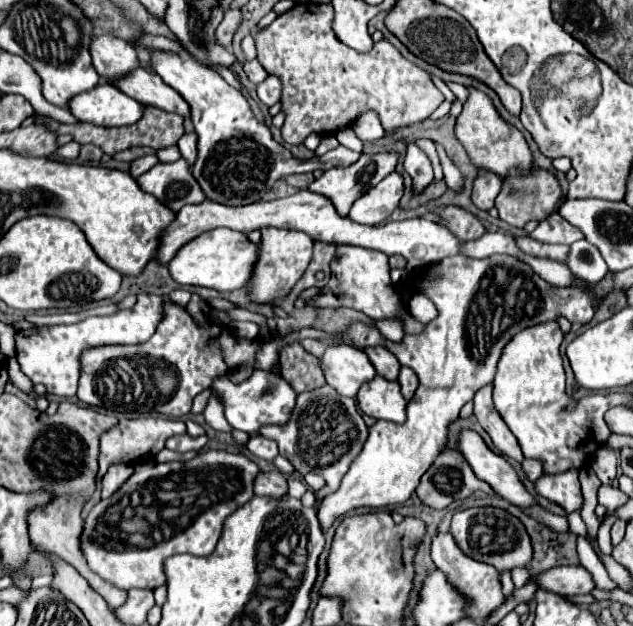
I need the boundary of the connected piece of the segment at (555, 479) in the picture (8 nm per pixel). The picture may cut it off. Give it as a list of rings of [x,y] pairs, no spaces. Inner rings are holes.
[[[568,469],[558,475],[540,475],[536,481],[536,491],[562,505],[566,513],[572,513],[582,507],[582,493],[580,493],[580,483],[578,483],[578,469]]]

